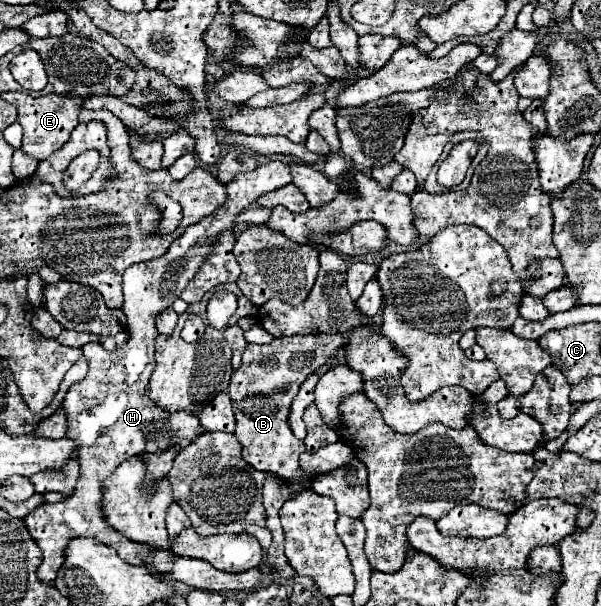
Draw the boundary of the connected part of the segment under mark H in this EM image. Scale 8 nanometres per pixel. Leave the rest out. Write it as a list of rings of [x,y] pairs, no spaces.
[[[268,162],[258,166],[252,172],[244,172],[238,174],[228,186],[226,186],[226,202],[214,210],[210,216],[202,218],[200,222],[196,222],[194,226],[188,226],[186,232],[176,238],[170,246],[170,250],[162,256],[156,258],[154,262],[140,262],[130,266],[124,272],[124,312],[128,318],[128,330],[130,330],[130,340],[120,346],[118,350],[108,352],[102,344],[86,344],[84,356],[90,364],[88,376],[74,384],[66,398],[64,398],[64,408],[68,410],[68,438],[72,438],[74,442],[78,442],[78,462],[80,462],[80,480],[76,484],[76,494],[72,494],[70,498],[64,498],[64,502],[56,502],[56,504],[42,504],[36,510],[32,510],[26,518],[24,524],[32,536],[32,540],[40,546],[42,550],[42,564],[38,566],[38,580],[44,584],[54,584],[56,574],[60,570],[60,566],[64,564],[64,556],[66,556],[66,548],[68,548],[68,540],[78,538],[78,536],[86,536],[86,538],[94,538],[96,542],[102,542],[110,548],[114,548],[118,552],[118,556],[130,564],[136,566],[144,566],[142,558],[146,554],[150,554],[150,550],[154,550],[152,546],[142,546],[142,544],[134,544],[128,538],[124,538],[122,534],[118,534],[116,530],[110,530],[110,526],[106,526],[104,518],[102,518],[102,508],[100,508],[100,498],[102,498],[102,482],[104,478],[108,478],[116,466],[120,466],[120,462],[124,462],[126,458],[132,456],[140,456],[146,452],[160,452],[160,450],[168,450],[168,448],[178,448],[184,450],[190,442],[194,442],[194,438],[198,438],[198,434],[202,432],[202,426],[198,422],[198,418],[194,414],[166,414],[164,410],[158,410],[158,406],[154,406],[154,402],[150,402],[150,398],[146,398],[146,382],[150,380],[150,374],[154,370],[154,338],[158,336],[158,330],[154,326],[154,318],[172,306],[172,302],[182,294],[182,290],[188,286],[190,278],[194,278],[192,274],[198,272],[198,266],[202,264],[202,258],[206,256],[206,246],[210,246],[210,238],[214,238],[214,234],[220,234],[226,228],[232,228],[234,218],[246,210],[248,206],[252,206],[262,194],[268,194],[272,190],[278,190],[286,184],[292,182],[290,176],[290,168],[282,162]]]

